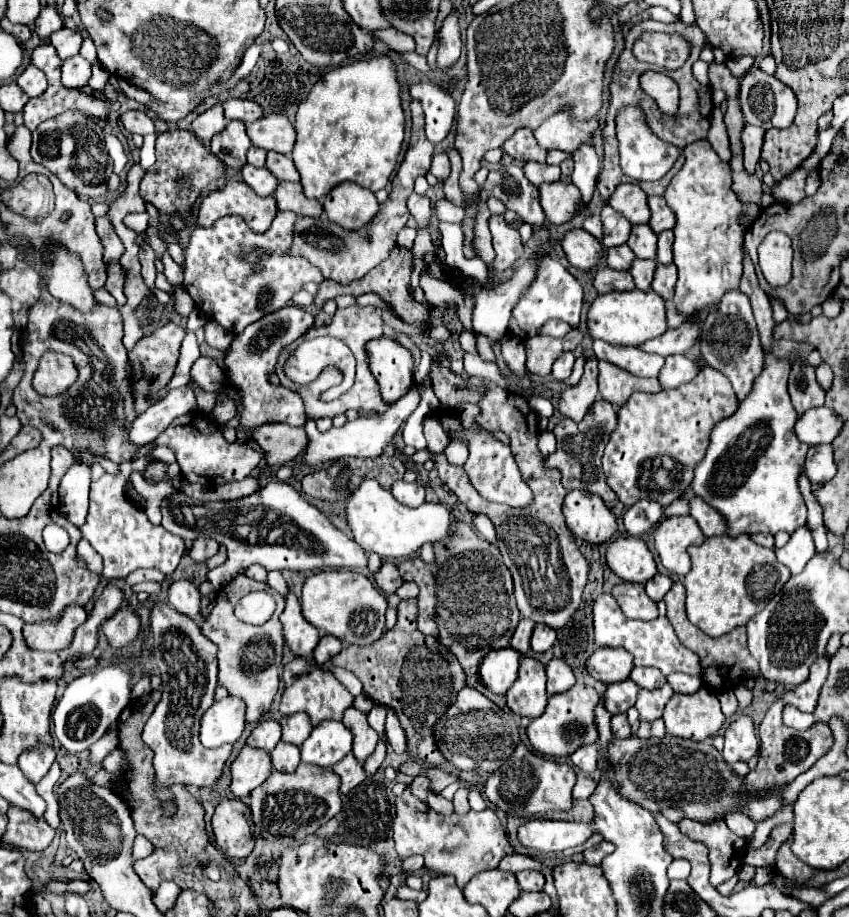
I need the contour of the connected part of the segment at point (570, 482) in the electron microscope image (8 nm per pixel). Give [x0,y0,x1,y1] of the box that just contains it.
[544,398,618,504]

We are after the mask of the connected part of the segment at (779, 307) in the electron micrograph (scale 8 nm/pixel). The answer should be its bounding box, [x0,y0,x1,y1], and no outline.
[769,297,789,325]

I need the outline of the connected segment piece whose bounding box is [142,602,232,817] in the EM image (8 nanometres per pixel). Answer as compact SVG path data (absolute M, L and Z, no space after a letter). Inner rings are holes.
M156 604L152 608L152 648L156 672L162 676L162 700L144 726L144 742L154 750L154 792L161 801L166 816L176 811L168 787L172 784L214 786L222 776L222 768L230 756L232 746L224 744L216 750L204 748L198 740L200 718L214 704L214 690L218 686L216 644L210 642L200 628L184 614L170 608L170 604Z

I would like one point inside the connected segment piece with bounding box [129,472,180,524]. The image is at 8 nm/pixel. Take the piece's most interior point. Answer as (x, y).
(157, 495)

